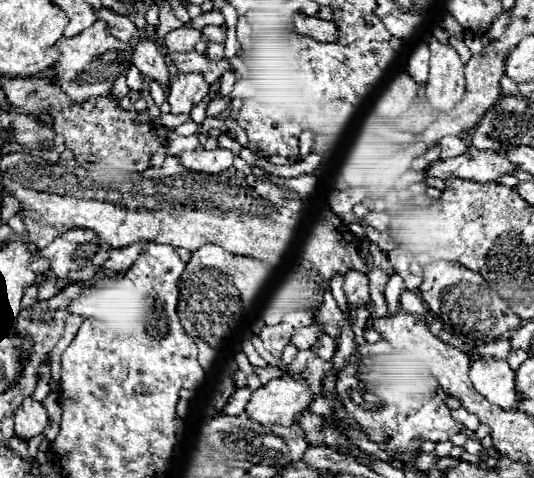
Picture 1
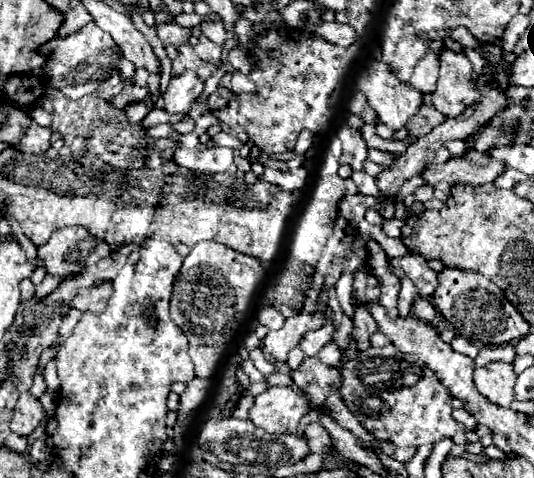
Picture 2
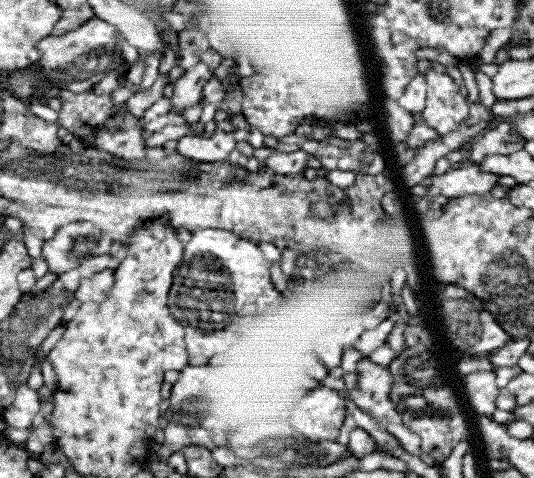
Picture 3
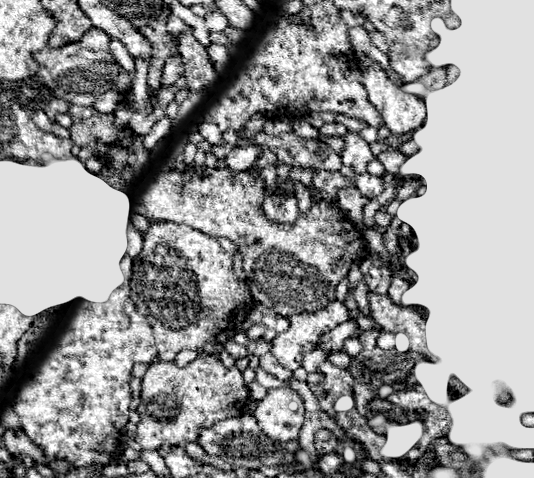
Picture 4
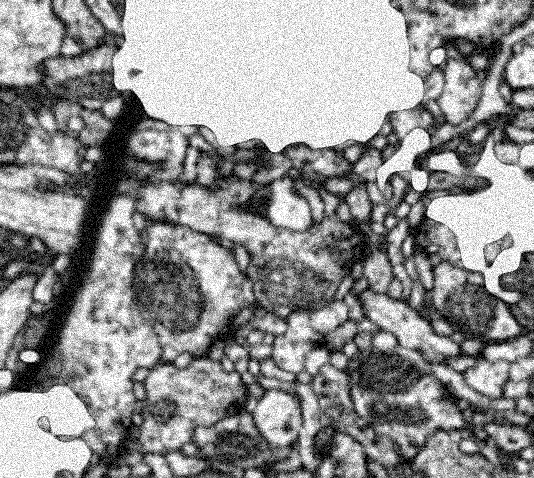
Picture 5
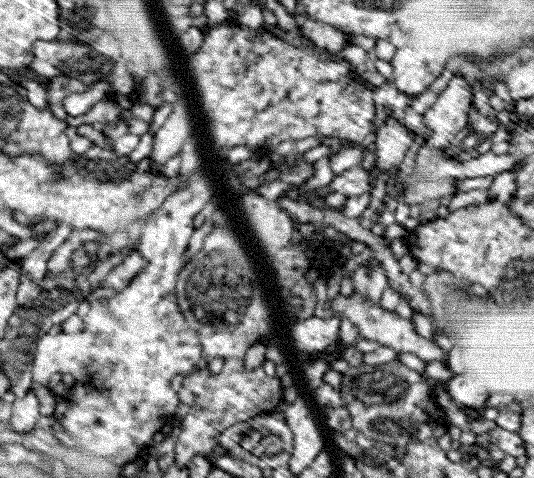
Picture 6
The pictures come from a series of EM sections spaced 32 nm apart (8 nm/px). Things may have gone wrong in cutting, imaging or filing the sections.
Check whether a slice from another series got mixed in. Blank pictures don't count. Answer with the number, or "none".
none

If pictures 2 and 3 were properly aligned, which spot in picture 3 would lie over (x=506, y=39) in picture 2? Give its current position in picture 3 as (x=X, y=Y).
(x=483, y=54)

